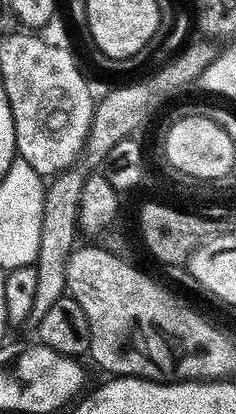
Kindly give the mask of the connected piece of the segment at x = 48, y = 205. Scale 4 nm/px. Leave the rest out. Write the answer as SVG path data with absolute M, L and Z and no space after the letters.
M138 83L118 87L108 92L103 98L100 97L94 106L93 119L80 156L80 163L54 175L45 188L39 253L34 264L37 271L36 291L27 319L29 326L38 327L42 318L46 317L47 310L65 296L66 265L68 256L71 255L77 242L75 239L79 230L78 211L85 181L90 172L103 164L110 149L118 141L136 133L135 130L143 123L146 112L150 109L151 101L149 89Z

